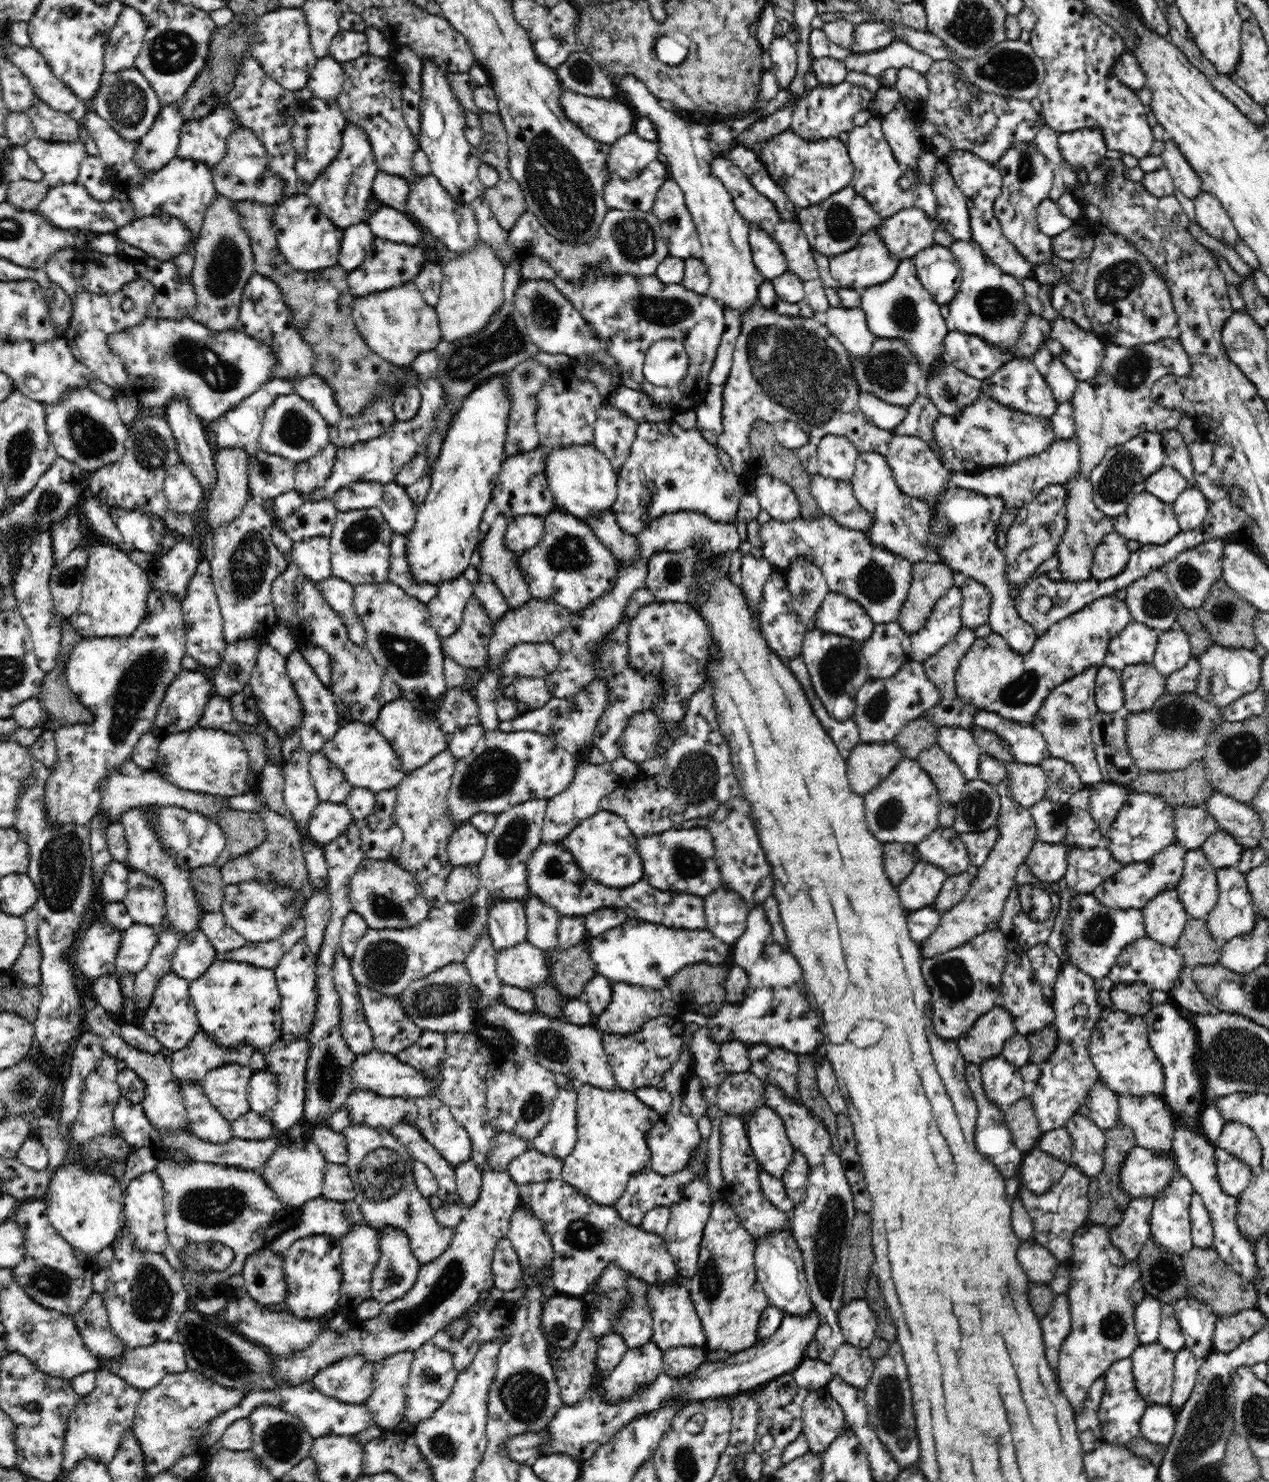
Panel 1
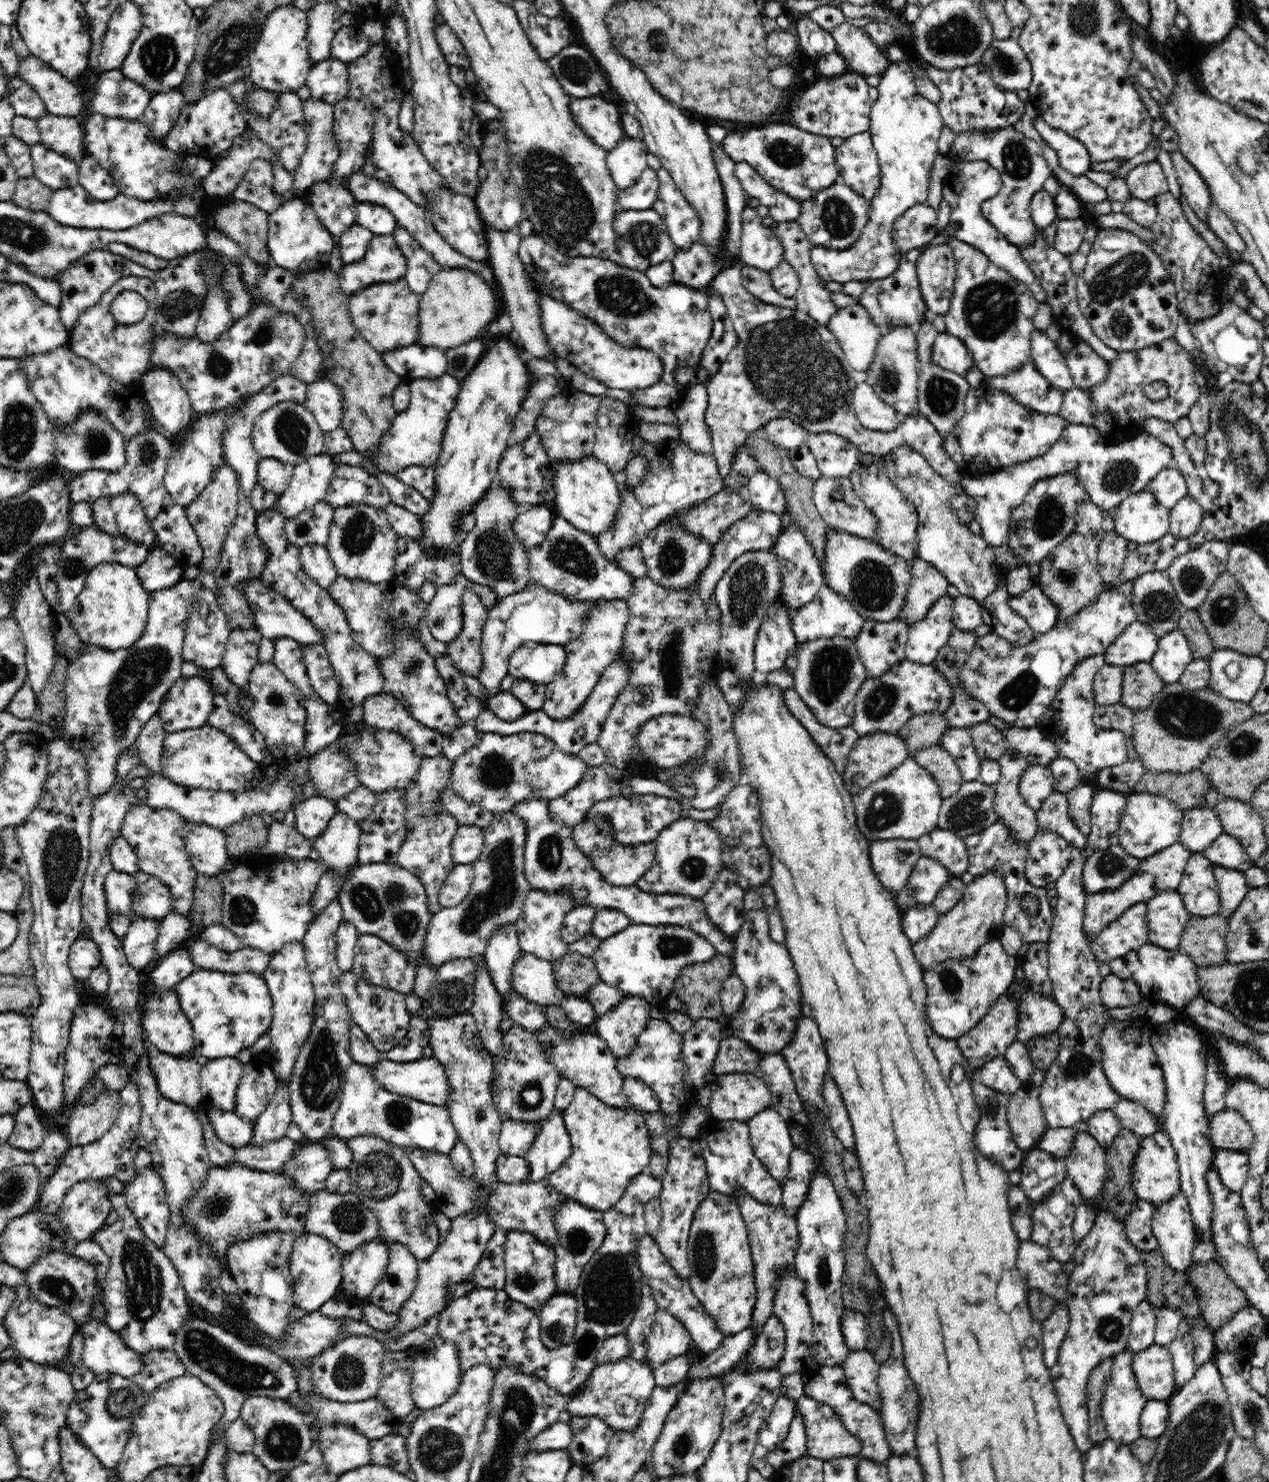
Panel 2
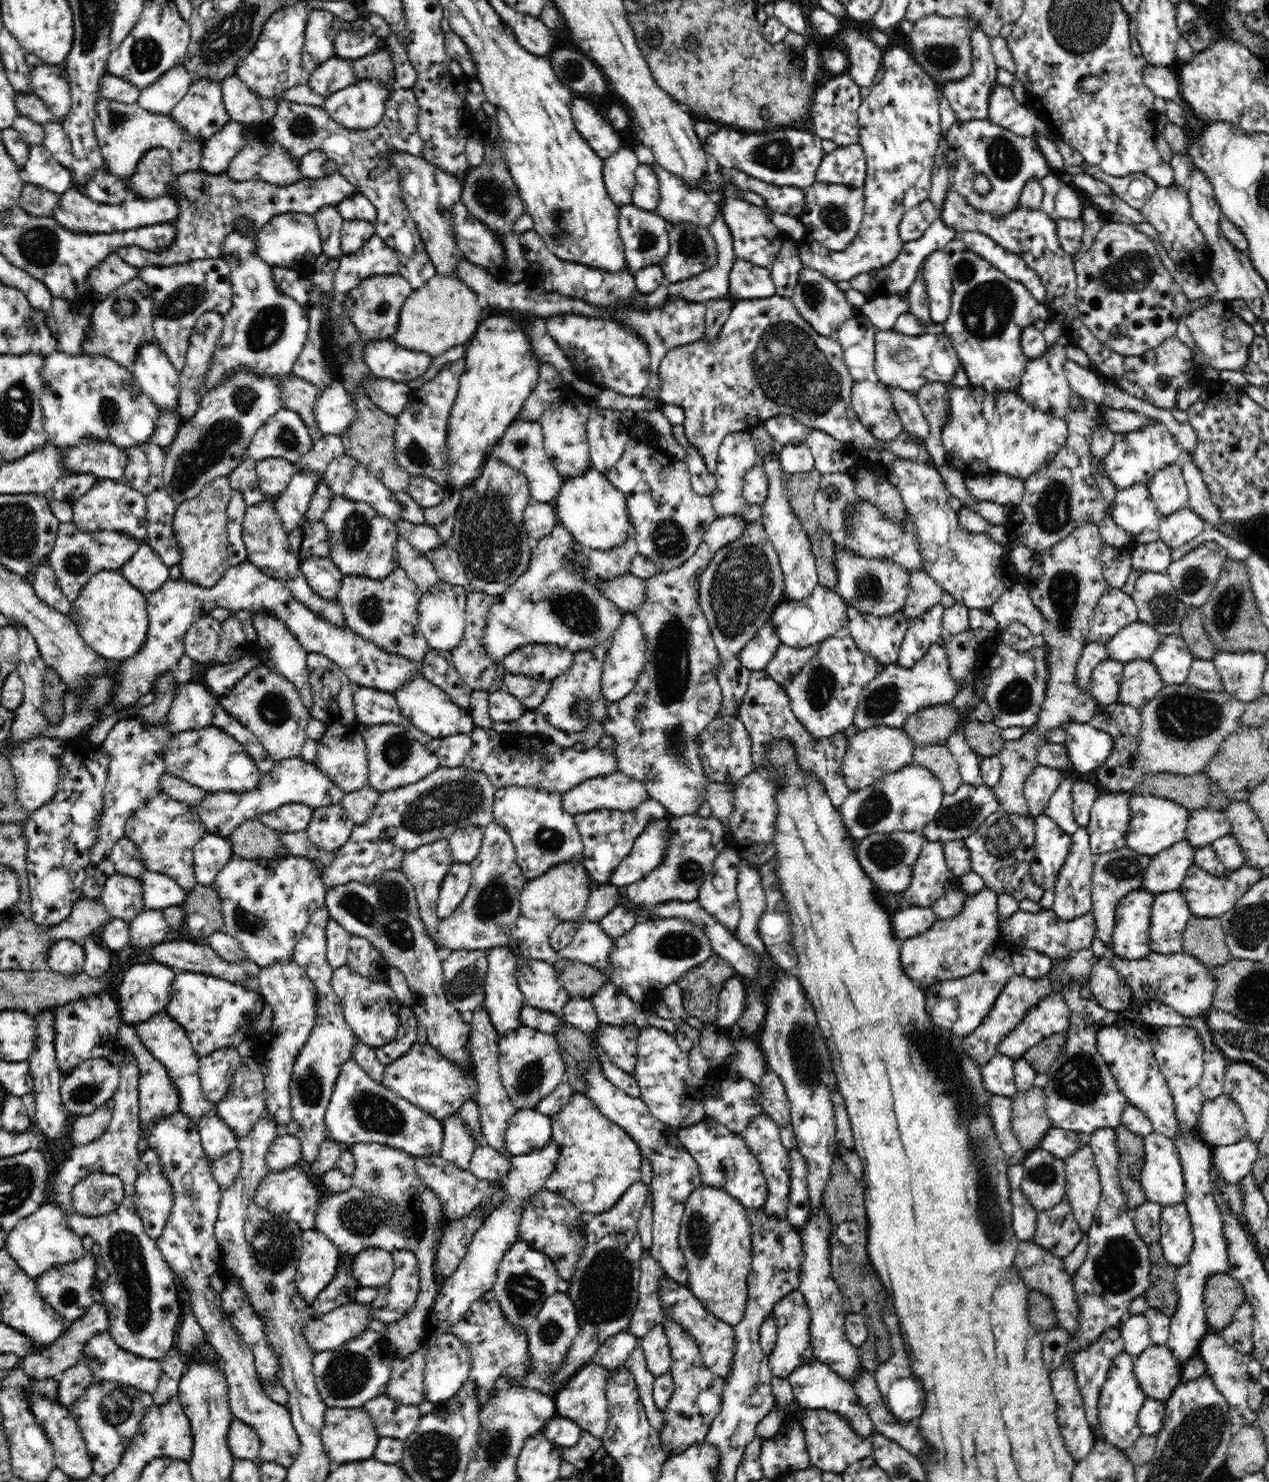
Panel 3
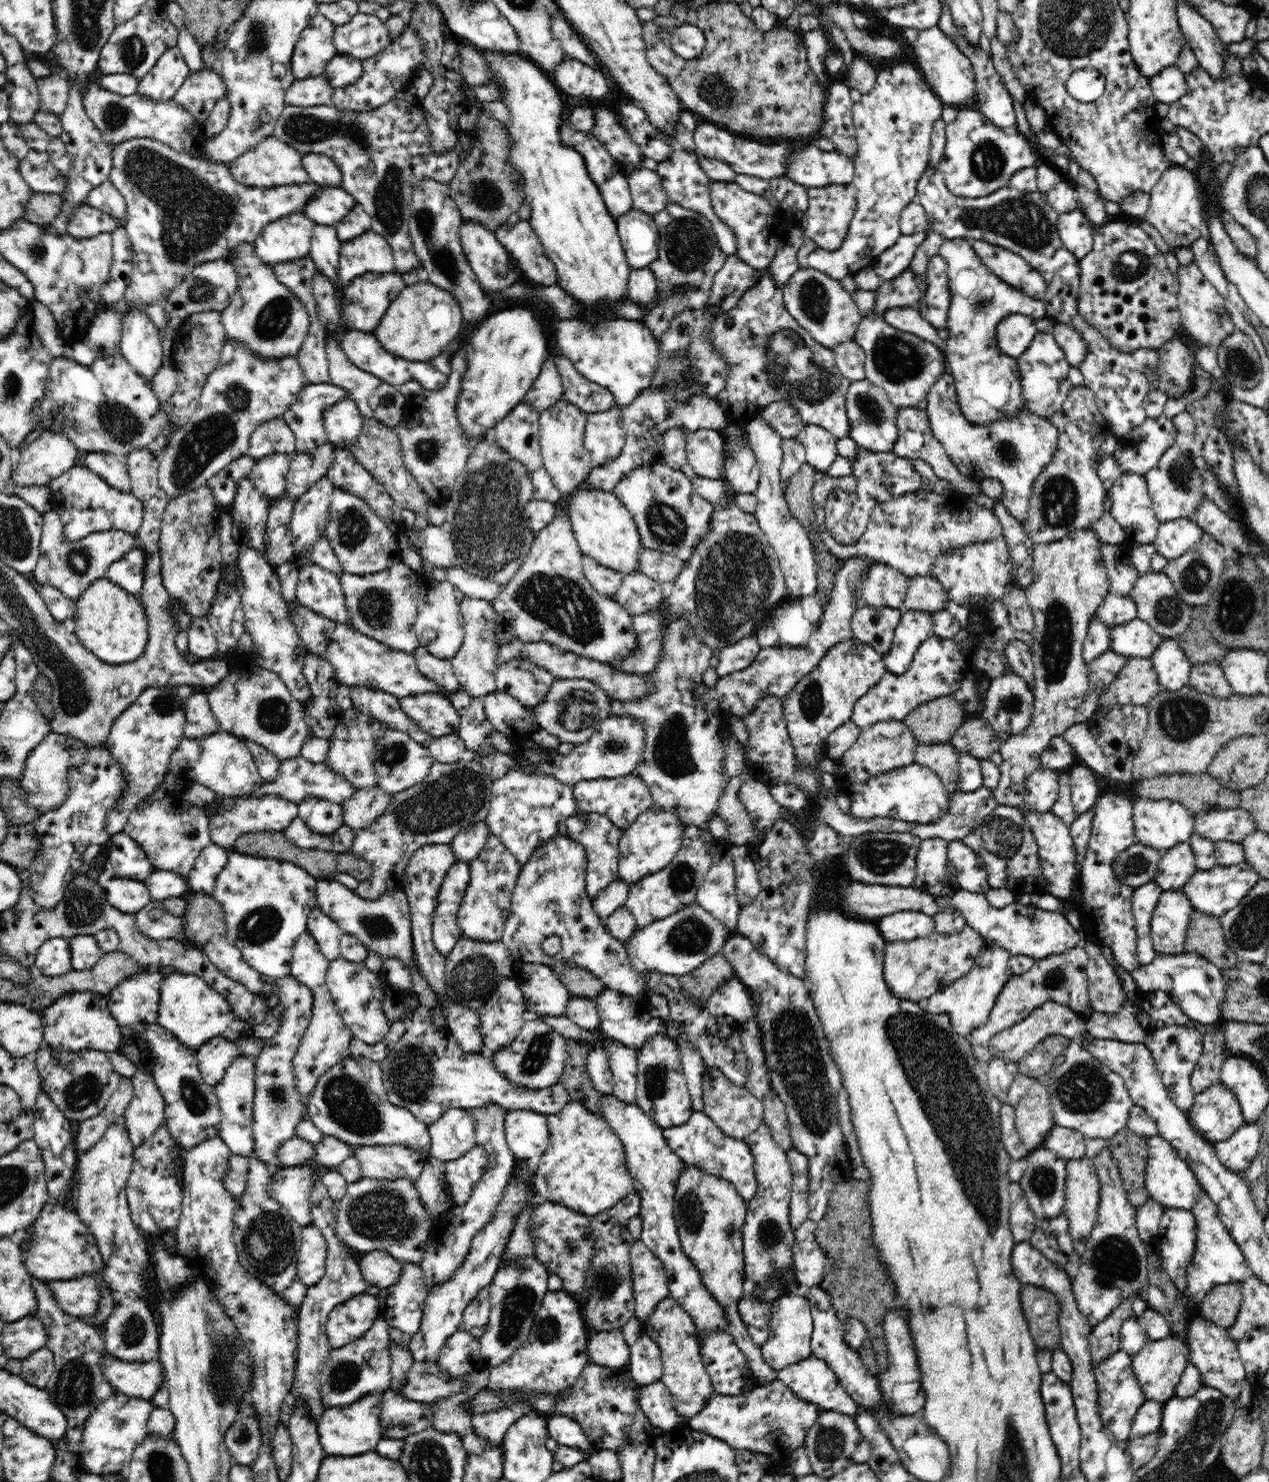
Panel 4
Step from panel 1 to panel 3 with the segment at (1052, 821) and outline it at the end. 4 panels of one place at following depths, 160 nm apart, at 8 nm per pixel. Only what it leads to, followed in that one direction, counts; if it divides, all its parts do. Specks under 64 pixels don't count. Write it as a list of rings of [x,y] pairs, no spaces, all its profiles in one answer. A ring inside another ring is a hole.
[[[1063,777],[1043,812],[1068,834],[1080,828],[1073,815],[1073,782],[1070,777]]]

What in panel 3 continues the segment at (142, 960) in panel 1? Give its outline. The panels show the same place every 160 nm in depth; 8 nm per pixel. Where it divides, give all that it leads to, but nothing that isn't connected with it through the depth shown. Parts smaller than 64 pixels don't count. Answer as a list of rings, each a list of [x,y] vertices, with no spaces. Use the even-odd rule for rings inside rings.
[[[144,909],[129,922],[130,944],[148,948],[156,942],[162,942],[169,931],[162,910]]]

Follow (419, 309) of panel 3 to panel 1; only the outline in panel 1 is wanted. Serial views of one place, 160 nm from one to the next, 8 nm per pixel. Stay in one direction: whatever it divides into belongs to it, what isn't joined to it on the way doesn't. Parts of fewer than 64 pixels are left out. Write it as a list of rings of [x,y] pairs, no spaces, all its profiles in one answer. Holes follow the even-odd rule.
[[[478,241],[466,254],[458,255],[448,262],[439,261],[444,279],[438,302],[433,305],[440,327],[440,340],[454,342],[465,339],[482,330],[490,319],[502,308],[504,302],[503,283],[505,270],[496,259],[494,251]]]

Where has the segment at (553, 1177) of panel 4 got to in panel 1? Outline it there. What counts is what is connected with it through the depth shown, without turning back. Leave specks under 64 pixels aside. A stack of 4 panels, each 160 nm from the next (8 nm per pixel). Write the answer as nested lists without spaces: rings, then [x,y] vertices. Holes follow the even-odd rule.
[[[578,1084],[576,1087],[577,1142],[572,1151],[563,1160],[560,1180],[578,1189],[584,1196],[602,1206],[612,1206],[618,1202],[626,1190],[629,1179],[649,1167],[651,1152],[647,1142],[647,1132],[660,1123],[661,1116],[642,1103],[632,1091],[600,1090],[592,1085]]]

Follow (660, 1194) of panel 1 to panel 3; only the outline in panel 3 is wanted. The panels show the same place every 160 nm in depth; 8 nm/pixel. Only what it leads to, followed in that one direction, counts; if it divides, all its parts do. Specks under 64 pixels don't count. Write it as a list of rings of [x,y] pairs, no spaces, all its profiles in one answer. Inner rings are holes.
[[[632,1183],[608,1212],[586,1216],[586,1246],[577,1262],[567,1295],[573,1300],[580,1328],[568,1351],[561,1372],[555,1376],[568,1380],[582,1366],[591,1362],[592,1354],[608,1336],[628,1331],[639,1294],[640,1254],[636,1222],[649,1197],[648,1185]],[[488,1290],[482,1298],[470,1305],[463,1319],[450,1328],[451,1333],[463,1340],[470,1349],[471,1367],[469,1380],[475,1381],[480,1387],[490,1389],[497,1384],[503,1376],[520,1379],[525,1376],[526,1364],[528,1364],[528,1341],[524,1331],[512,1329],[498,1305],[496,1293]]]

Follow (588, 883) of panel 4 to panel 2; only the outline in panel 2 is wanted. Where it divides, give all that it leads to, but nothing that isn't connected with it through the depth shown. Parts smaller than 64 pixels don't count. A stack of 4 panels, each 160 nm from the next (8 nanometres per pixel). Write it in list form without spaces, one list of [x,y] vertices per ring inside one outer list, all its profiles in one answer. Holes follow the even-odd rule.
[[[634,795],[632,799],[616,797],[595,802],[594,806],[584,816],[584,821],[602,821],[607,824],[607,834],[611,843],[618,845],[634,846],[655,840],[657,834],[668,824],[680,818],[680,804],[658,795]]]

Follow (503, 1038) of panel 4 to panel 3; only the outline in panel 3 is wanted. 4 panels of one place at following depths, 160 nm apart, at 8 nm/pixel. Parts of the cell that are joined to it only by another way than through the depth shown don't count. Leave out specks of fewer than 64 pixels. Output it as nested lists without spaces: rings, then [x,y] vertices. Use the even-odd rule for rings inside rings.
[[[496,947],[489,950],[488,953],[485,997],[482,1007],[488,1013],[492,1028],[496,1029],[498,1037],[502,1038],[506,1033],[512,1032],[523,1025],[520,1020],[520,1009],[525,1004],[525,998],[517,981],[516,966],[518,958],[512,953],[510,947]]]

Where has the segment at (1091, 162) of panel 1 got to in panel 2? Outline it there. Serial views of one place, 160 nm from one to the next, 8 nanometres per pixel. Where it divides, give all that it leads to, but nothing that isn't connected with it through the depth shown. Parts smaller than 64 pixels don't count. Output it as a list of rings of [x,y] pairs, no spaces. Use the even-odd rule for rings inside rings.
[[[1041,116],[1032,118],[1032,126],[1051,149],[1056,151],[1060,166],[1074,176],[1089,172],[1090,156],[1085,146],[1072,136],[1050,126]]]

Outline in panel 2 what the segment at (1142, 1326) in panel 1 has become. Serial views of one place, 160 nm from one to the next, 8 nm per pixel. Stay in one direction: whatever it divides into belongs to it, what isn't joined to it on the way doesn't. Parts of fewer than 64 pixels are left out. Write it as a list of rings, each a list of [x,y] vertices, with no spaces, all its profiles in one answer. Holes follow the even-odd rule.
[[[1147,1300],[1140,1302],[1134,1309],[1126,1349],[1137,1353],[1154,1345],[1156,1326],[1155,1309]]]

